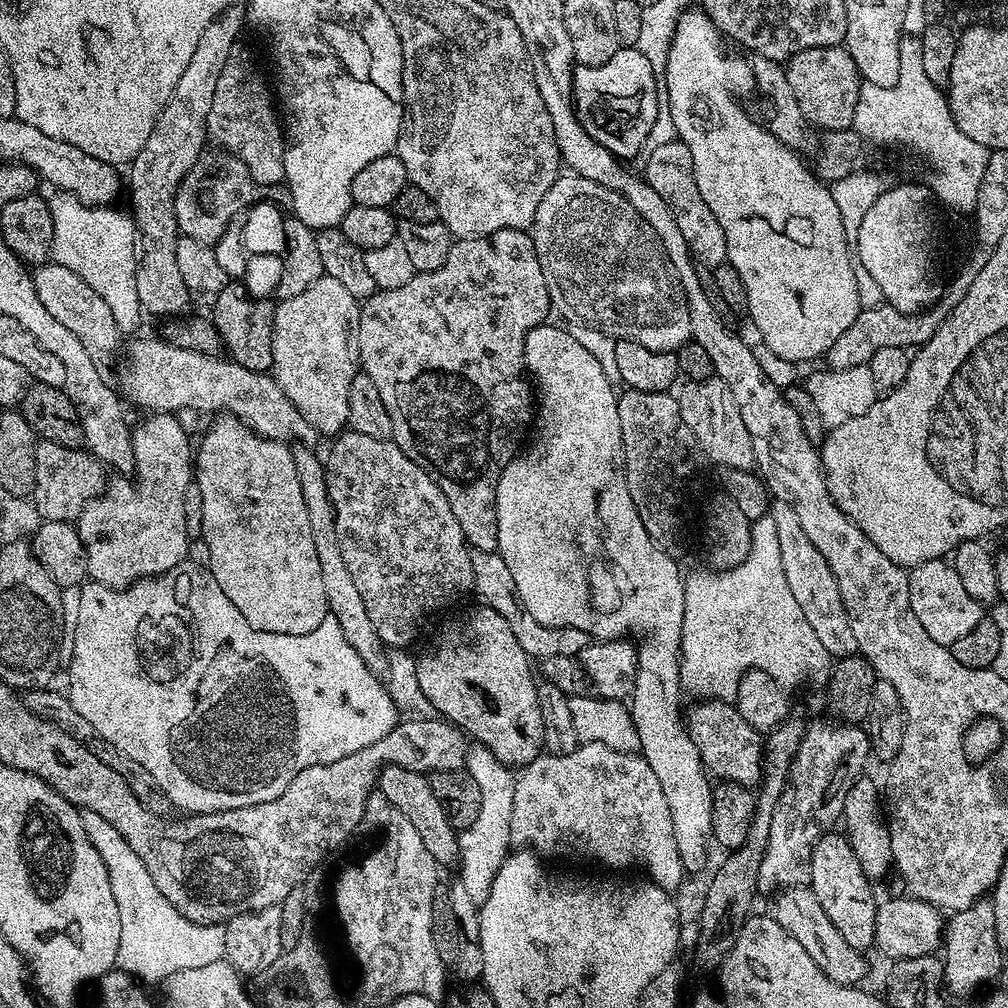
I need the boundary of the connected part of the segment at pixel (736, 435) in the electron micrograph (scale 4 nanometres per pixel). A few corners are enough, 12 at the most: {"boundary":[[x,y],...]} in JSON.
{"boundary":[[720,377],[678,392],[697,449],[721,469],[756,463],[750,430]]}

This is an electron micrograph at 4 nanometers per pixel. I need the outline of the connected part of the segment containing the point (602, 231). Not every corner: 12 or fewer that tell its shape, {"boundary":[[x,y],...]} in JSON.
{"boundary":[[561,174],[530,235],[551,307],[675,352],[690,310],[622,194]]}

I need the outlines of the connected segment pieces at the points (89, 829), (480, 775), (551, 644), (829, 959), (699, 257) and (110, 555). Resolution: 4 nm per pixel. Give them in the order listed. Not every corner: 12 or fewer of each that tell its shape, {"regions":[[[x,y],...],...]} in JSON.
{"regions":[[[81,811],[118,902],[117,961],[223,960],[102,814]],[[489,748],[468,753],[482,810],[459,833],[460,876],[484,904],[510,854],[517,777]],[[475,550],[474,592],[529,658],[573,655],[582,633],[524,609],[499,552]],[[811,887],[777,891],[772,919],[826,978],[859,985],[865,953],[838,934]],[[677,138],[651,149],[643,179],[670,206],[703,267],[728,259],[726,234]],[[132,428],[134,477],[75,521],[88,576],[126,588],[188,556],[194,444]]]}

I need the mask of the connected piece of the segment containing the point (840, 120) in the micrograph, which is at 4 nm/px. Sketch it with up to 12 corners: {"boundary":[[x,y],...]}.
{"boundary":[[847,47],[787,61],[809,124],[853,127],[862,81]]}

